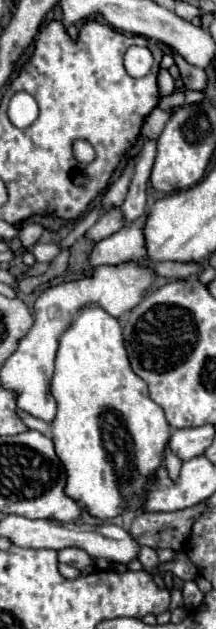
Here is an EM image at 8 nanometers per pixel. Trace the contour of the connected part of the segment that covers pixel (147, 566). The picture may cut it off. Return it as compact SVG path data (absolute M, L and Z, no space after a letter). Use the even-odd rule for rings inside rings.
M142 547L142 549L140 549L140 557L138 557L138 561L142 563L144 571L148 571L150 575L152 575L154 569L158 567L158 555L156 555L156 551L150 549L150 547Z

